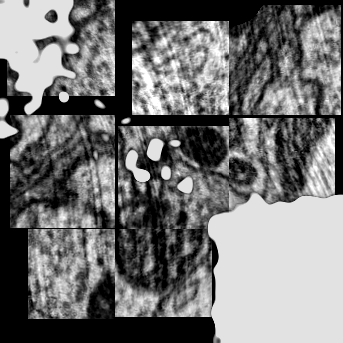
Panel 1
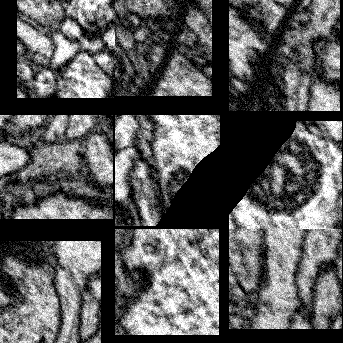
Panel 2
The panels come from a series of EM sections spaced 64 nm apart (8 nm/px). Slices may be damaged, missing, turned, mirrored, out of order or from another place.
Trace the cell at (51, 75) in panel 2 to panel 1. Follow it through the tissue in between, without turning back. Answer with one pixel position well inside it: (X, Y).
(137, 36)

